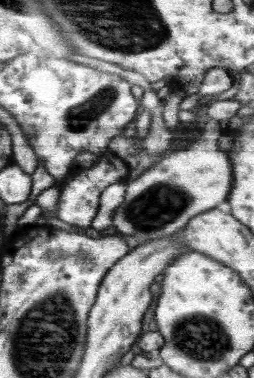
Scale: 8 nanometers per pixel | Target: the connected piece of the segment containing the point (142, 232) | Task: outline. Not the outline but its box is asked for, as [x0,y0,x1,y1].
[112,118,233,243]

